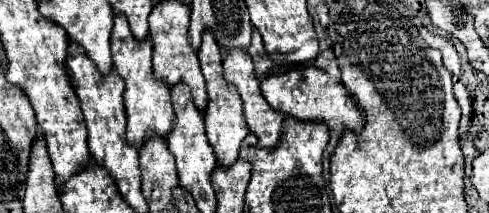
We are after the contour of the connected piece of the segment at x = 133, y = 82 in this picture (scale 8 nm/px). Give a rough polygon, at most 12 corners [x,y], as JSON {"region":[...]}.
{"region":[[115,16],[113,68],[125,80],[127,140],[167,136],[171,86],[153,76],[151,40]]}

